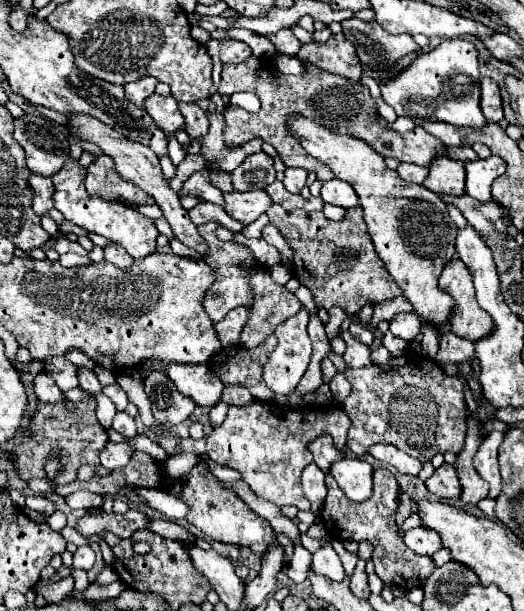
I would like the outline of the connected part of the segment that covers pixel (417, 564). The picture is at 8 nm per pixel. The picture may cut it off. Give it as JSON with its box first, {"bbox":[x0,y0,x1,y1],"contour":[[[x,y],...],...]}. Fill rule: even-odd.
{"bbox":[321,467,435,591],"contour":[[[377,467],[373,471],[373,495],[367,499],[367,503],[353,503],[349,499],[345,499],[345,493],[339,489],[339,485],[335,483],[335,479],[331,475],[325,477],[325,483],[327,483],[329,493],[321,507],[321,521],[327,529],[327,533],[333,539],[341,539],[341,541],[357,541],[357,543],[363,539],[369,541],[375,547],[375,551],[373,551],[375,573],[383,583],[399,585],[403,591],[421,587],[425,583],[425,579],[431,575],[431,571],[435,569],[435,565],[433,565],[431,557],[415,555],[413,551],[409,551],[397,531],[395,513],[397,513],[399,485],[397,485],[395,477],[387,469]]]}

